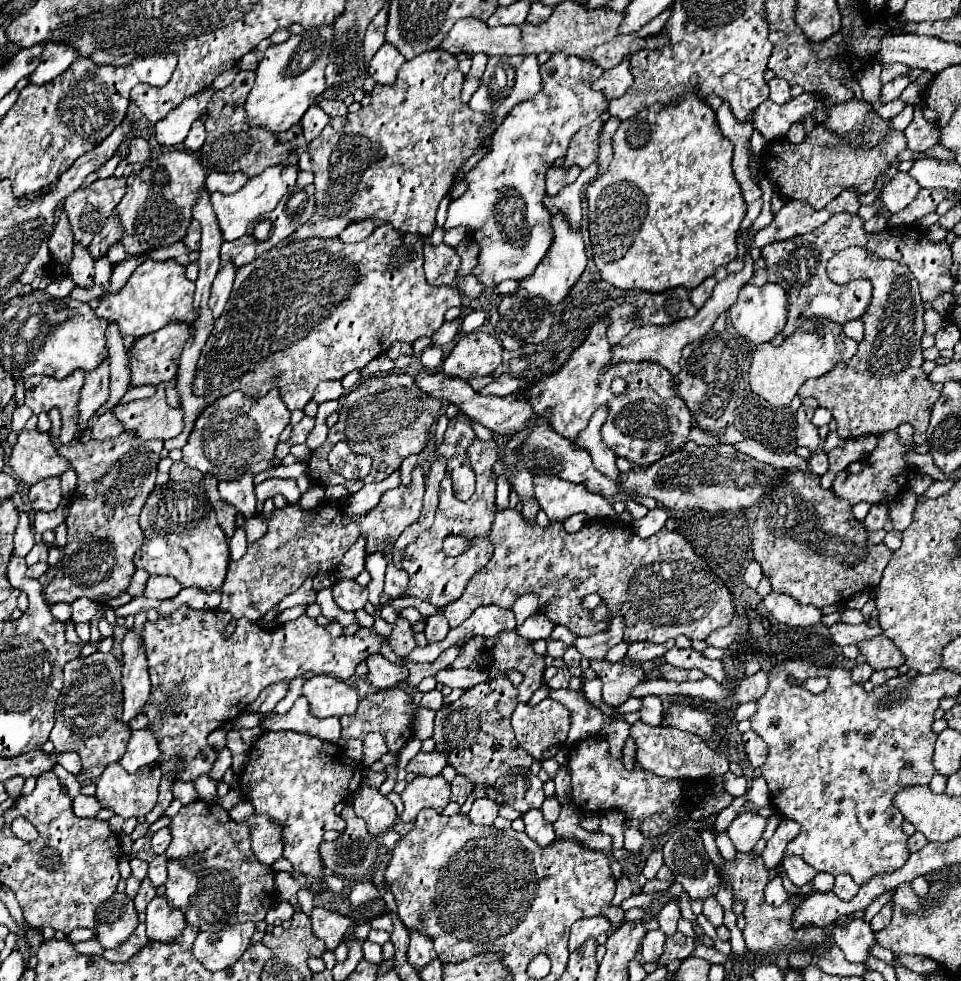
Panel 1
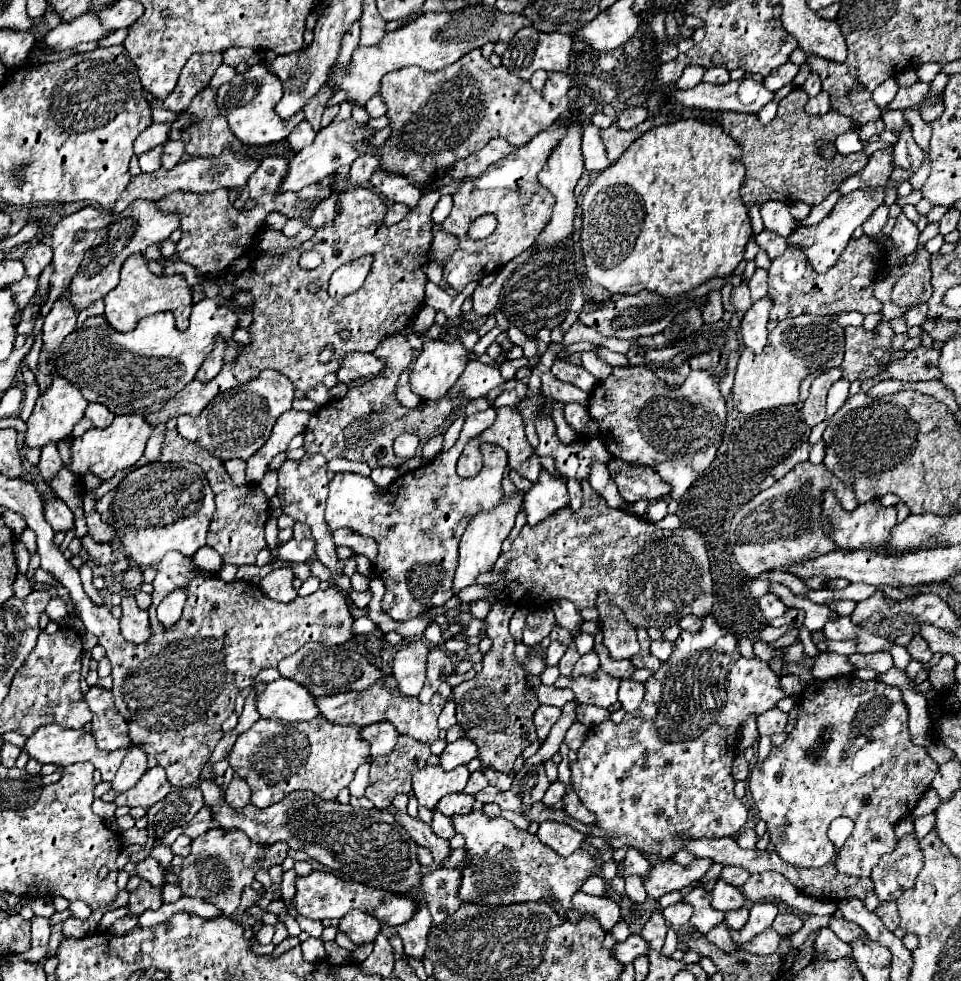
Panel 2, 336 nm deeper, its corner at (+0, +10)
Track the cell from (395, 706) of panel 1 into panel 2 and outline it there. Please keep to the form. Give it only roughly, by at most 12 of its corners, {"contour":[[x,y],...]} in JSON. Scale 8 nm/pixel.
{"contour":[[385,682],[315,698],[335,724],[391,722],[419,742],[439,738],[447,702],[429,704]]}

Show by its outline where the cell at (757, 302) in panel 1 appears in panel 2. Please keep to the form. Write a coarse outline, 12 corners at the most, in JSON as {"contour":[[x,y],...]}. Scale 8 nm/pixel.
{"contour":[[761,298],[741,318],[741,338],[759,354],[767,342],[771,298]]}

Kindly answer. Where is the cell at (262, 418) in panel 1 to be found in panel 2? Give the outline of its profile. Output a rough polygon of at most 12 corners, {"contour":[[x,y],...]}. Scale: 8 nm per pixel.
{"contour":[[277,370],[227,390],[183,438],[221,460],[247,460],[291,408]]}

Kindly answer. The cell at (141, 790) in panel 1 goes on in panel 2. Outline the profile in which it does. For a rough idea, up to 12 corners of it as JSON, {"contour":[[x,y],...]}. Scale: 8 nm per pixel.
{"contour":[[151,768],[117,806],[149,808],[171,790],[163,768]]}

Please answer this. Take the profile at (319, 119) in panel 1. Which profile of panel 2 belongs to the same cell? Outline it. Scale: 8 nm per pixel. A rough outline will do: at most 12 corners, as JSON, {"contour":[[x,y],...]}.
{"contour":[[305,120],[289,134],[293,152],[303,150],[315,140],[311,124]]}

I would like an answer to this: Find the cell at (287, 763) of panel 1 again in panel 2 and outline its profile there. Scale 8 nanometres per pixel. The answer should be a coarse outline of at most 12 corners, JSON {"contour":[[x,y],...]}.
{"contour":[[261,718],[227,762],[255,808],[335,800],[369,746],[355,724]]}

